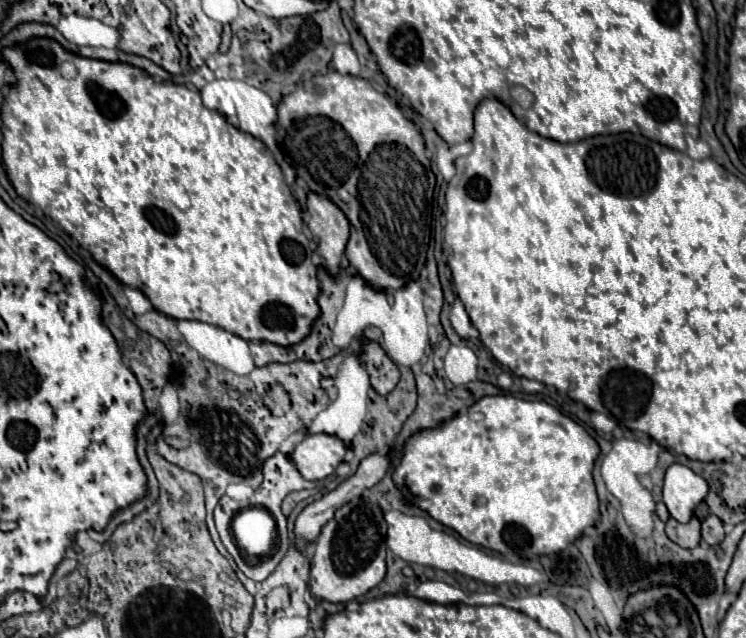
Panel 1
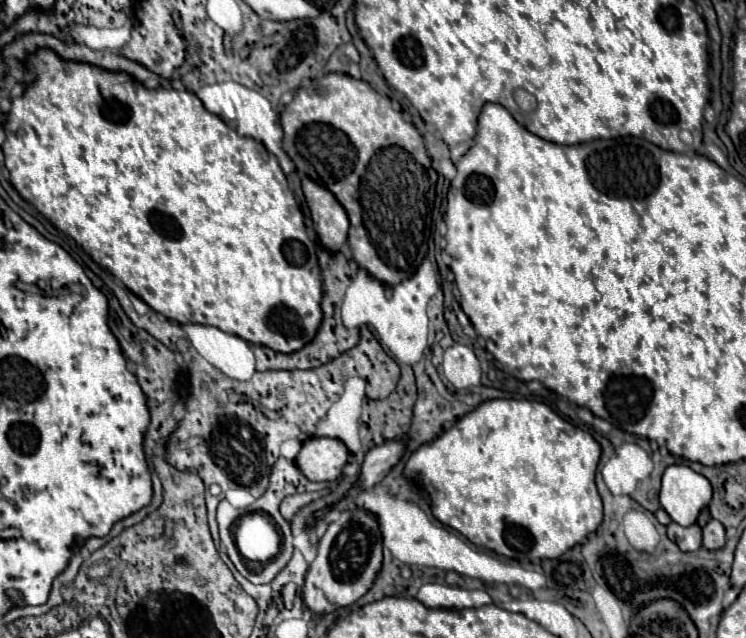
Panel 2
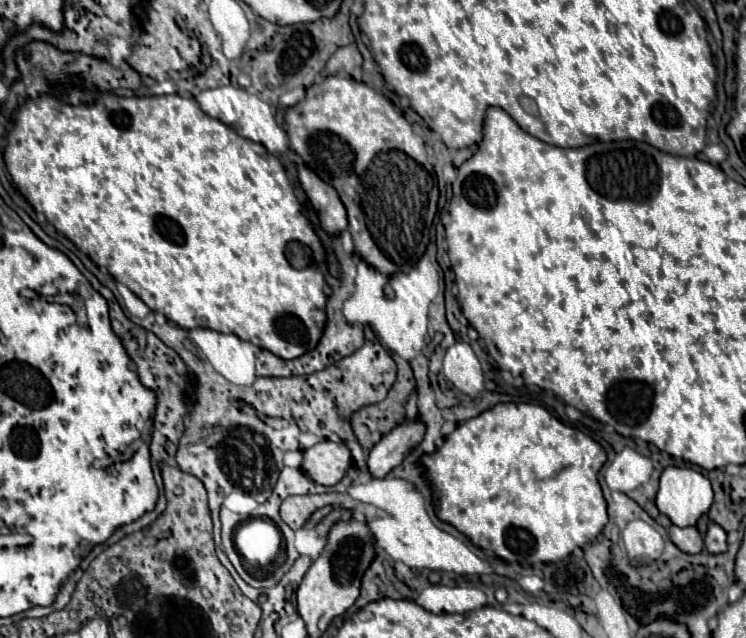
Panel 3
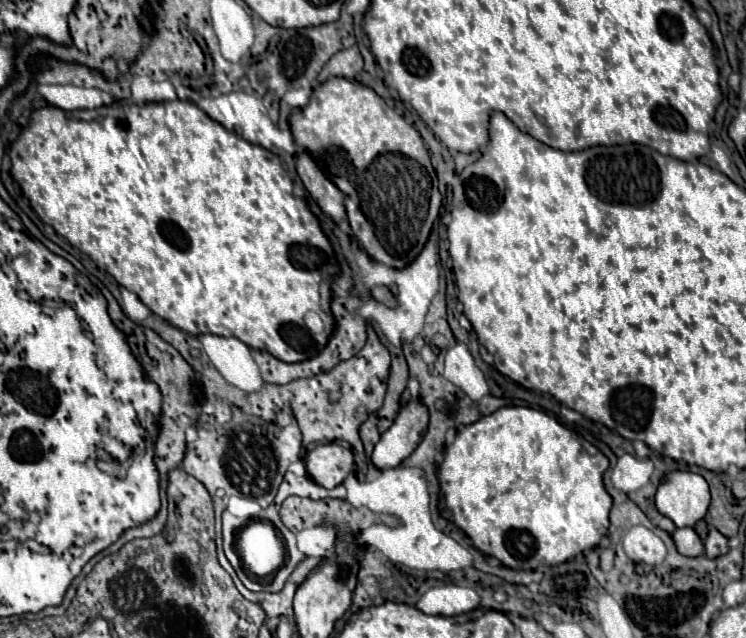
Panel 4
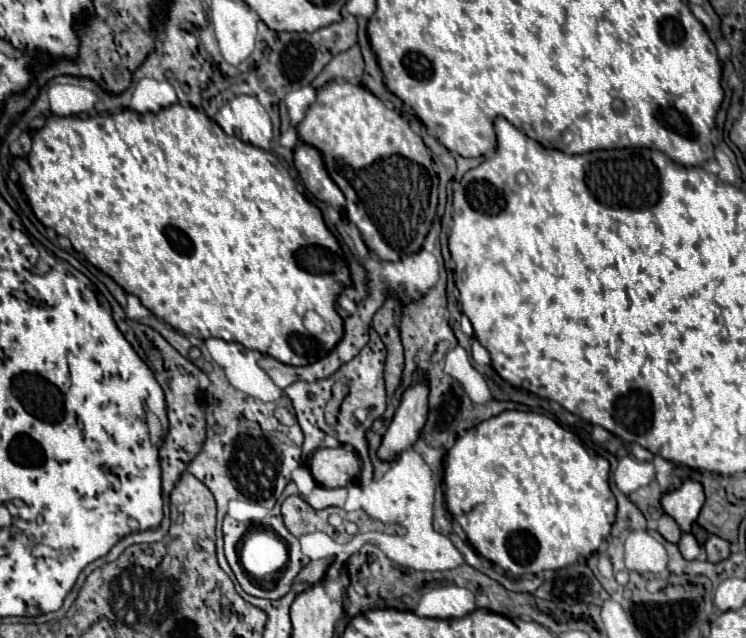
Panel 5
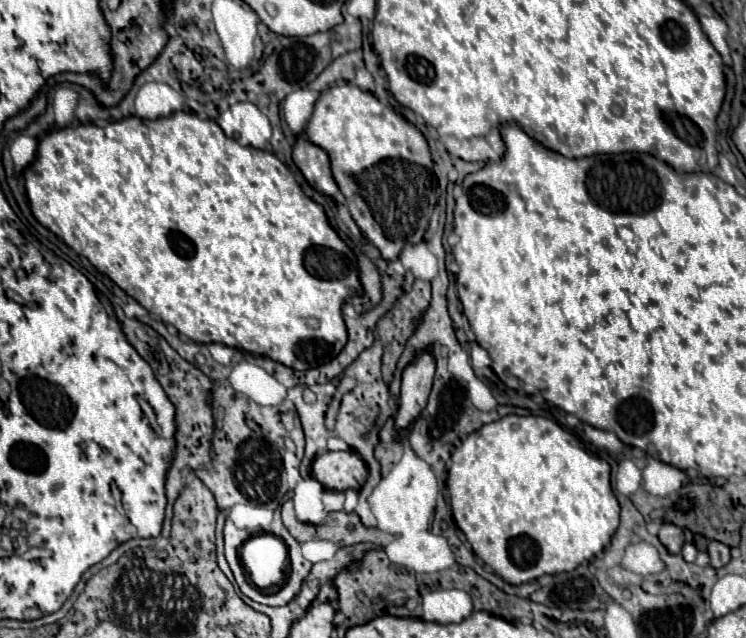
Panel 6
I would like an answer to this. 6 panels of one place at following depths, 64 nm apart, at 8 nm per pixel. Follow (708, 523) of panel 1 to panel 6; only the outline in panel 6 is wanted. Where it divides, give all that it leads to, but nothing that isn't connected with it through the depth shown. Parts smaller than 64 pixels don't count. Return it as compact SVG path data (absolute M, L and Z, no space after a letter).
M714 540L708 544L708 556L710 556L710 566L718 570L730 562L730 548Z

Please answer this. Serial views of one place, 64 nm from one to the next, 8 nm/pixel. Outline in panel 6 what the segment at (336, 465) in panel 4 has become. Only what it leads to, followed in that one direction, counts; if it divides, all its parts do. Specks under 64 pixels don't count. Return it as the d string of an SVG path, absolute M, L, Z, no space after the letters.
M322 452L312 462L314 478L328 490L360 490L368 478L368 468L356 452Z

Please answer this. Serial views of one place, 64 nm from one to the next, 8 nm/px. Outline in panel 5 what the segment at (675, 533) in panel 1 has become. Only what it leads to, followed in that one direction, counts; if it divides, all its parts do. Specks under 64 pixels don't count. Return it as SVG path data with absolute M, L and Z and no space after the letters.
M682 534L678 542L678 550L686 560L696 560L696 556L700 554L700 546L692 534Z

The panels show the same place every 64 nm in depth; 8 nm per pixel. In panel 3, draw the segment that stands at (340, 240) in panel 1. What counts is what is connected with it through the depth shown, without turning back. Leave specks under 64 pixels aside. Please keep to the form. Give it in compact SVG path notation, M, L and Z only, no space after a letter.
M306 164L298 166L298 178L300 178L300 184L302 184L304 192L308 194L312 206L318 212L322 228L330 234L342 232L348 226L348 220L346 220L346 208L344 208L338 192L330 184L326 184Z

